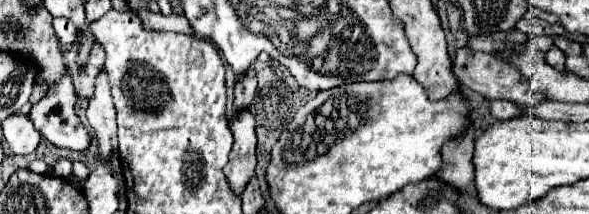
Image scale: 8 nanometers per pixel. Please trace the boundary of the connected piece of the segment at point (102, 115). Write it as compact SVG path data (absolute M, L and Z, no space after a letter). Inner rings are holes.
M104 68L96 76L94 94L88 102L86 116L96 134L96 140L100 144L100 160L106 160L110 156L110 152L118 148L118 140L116 140L116 108L112 102L112 94L110 94L110 86L108 86Z

